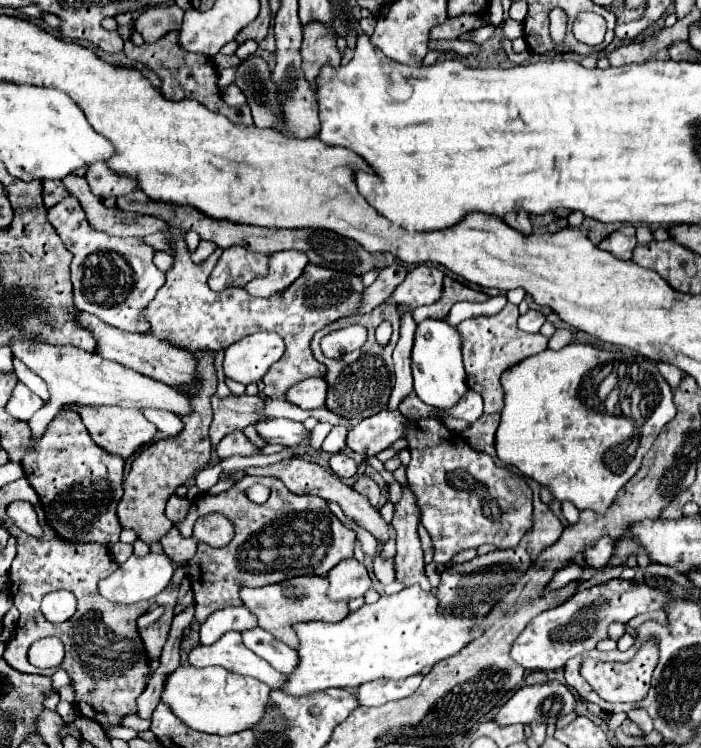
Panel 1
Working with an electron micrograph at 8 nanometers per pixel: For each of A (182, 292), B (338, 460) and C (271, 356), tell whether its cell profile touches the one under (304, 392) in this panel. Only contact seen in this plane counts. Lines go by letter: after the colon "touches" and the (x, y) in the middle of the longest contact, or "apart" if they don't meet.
A: touches (302, 380)
B: apart
C: apart

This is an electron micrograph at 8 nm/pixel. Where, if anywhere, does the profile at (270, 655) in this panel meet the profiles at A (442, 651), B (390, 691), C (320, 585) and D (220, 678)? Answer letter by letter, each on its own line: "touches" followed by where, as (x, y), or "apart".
A: touches (296, 665)
B: apart
C: touches (277, 638)
D: apart

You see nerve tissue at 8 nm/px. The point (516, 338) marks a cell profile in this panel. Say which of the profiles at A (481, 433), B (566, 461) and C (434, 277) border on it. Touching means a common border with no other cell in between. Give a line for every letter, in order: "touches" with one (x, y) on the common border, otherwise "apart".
A: touches (491, 414)
B: touches (510, 367)
C: apart

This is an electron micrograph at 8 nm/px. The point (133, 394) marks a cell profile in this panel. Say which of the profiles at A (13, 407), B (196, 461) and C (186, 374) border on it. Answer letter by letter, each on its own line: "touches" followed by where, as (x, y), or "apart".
A: touches (36, 411)
B: touches (188, 400)
C: touches (135, 370)

